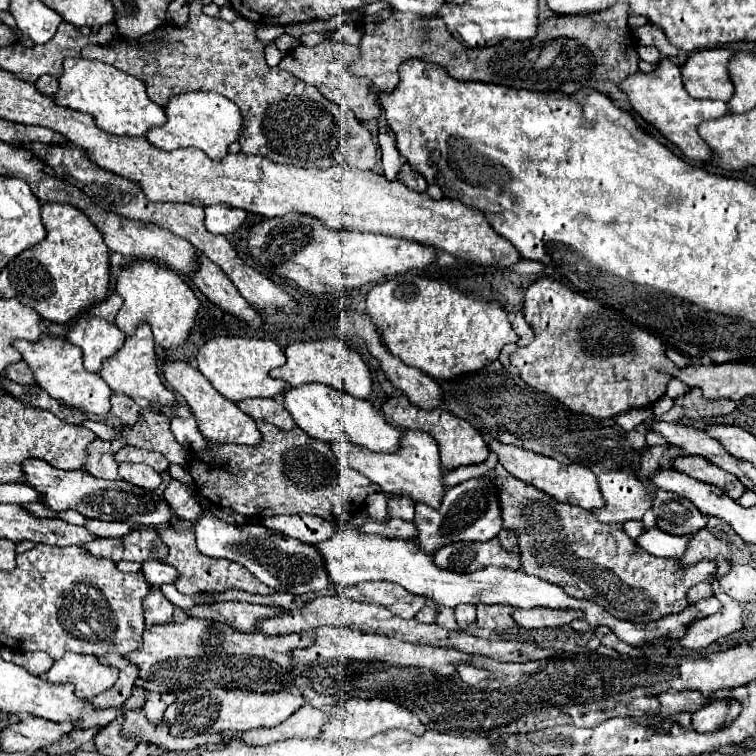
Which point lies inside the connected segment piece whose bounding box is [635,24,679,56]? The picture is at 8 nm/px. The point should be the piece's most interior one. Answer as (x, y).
(648, 35)

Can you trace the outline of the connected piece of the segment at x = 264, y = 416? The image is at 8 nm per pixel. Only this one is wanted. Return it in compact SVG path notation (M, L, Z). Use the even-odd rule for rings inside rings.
M251 398L237 404L245 414L249 414L255 420L265 420L277 428L291 430L295 422L291 420L291 414L283 408L283 404L275 398Z

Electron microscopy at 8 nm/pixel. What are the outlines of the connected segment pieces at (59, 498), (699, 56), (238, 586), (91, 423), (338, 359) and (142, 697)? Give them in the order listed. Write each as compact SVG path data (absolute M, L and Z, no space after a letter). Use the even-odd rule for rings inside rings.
M27 460L25 464L27 484L45 494L45 504L53 510L77 510L85 518L101 518L101 520L121 520L131 526L165 526L175 518L171 506L163 496L155 492L147 492L135 484L127 484L123 480L99 480L83 470L59 470L43 460Z
M707 48L695 52L681 68L685 90L695 98L729 102L733 96L733 82L727 66L737 50L731 48Z
M161 528L157 530L159 532L159 538L169 546L169 554L167 554L167 560L161 560L161 562L167 562L171 564L179 576L175 580L175 588L181 592L181 594L199 594L199 592L227 592L227 590L243 590L243 592L249 592L249 594L277 594L273 588L267 588L267 584L263 584L259 578L251 576L251 572L247 572L241 564L235 564L231 560L217 560L217 558L207 558L203 556L197 546L195 546L195 532L193 530L175 530L175 528Z
M88 419L82 423L82 426L95 432L97 436L99 436L104 440L112 440L119 438L121 436L116 428L110 426L106 422L99 422L99 421Z
M327 338L327 340L317 340L317 342L293 342L291 346L285 348L285 356L287 356L285 366L271 370L269 376L285 380L291 388L297 388L297 386L309 384L309 382L319 382L319 384L327 384L327 386L345 390L351 396L363 398L363 400L367 400L371 394L369 368L361 360L361 356L339 338Z
M135 686L135 690L133 690L133 694L131 694L131 698L123 704L123 708L143 708L145 706L145 700L147 700L147 690L143 690L143 688L139 688L139 686Z

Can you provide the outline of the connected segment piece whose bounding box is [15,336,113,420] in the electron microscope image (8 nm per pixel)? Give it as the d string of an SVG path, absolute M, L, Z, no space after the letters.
M43 338L39 342L27 342L27 340L15 340L15 348L21 352L23 360L29 364L29 368L35 374L37 384L55 400L61 404L67 404L69 408L77 408L83 414L99 416L103 420L109 418L111 410L111 394L113 390L101 380L99 374L91 374L83 368L83 352L79 346L69 344L63 338Z

